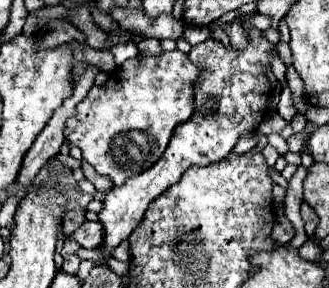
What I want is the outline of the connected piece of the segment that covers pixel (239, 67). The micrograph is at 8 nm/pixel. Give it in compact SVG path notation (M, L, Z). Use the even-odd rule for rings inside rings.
M246 24L244 30L248 36L248 46L244 50L228 48L212 38L192 46L188 56L192 64L200 68L198 80L194 82L194 114L190 120L186 120L174 130L166 152L150 170L138 176L130 176L122 186L114 186L106 194L104 208L98 214L106 230L102 246L106 258L110 258L112 250L134 232L146 212L146 206L158 194L162 194L162 190L178 182L190 166L208 166L224 160L242 134L258 130L268 108L268 94L272 90L266 70L272 62L276 46L266 40L262 30L250 24Z

